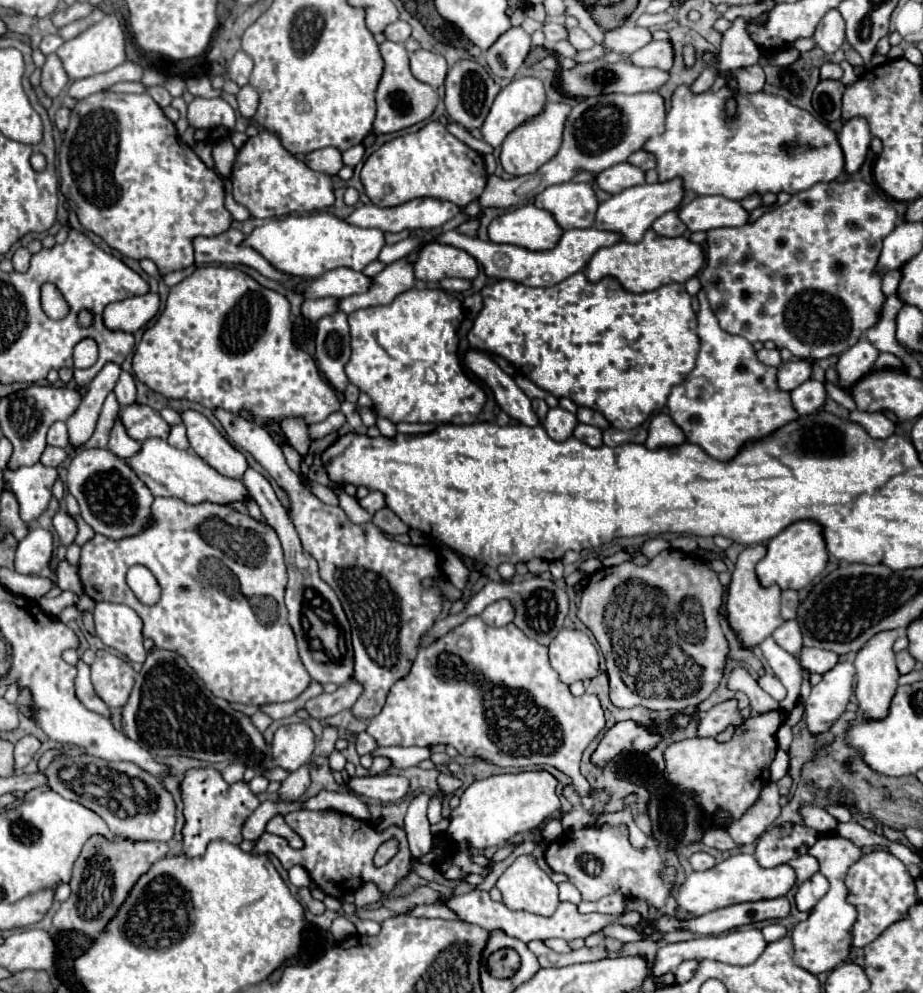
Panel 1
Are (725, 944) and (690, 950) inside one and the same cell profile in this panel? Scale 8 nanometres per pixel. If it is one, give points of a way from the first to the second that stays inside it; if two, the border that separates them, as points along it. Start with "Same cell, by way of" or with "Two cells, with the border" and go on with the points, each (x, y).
Same cell, by way of (708, 945)

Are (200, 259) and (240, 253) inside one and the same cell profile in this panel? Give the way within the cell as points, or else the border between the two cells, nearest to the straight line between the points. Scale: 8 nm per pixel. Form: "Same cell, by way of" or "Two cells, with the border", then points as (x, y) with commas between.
Same cell, by way of (220, 258)

